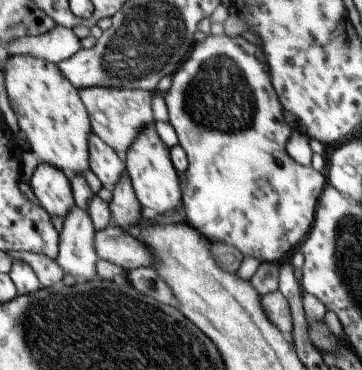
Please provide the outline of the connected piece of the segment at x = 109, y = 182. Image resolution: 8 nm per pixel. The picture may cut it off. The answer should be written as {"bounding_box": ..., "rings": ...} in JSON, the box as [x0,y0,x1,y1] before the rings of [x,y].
{"bounding_box":[89,131,126,191],"rings":[[[94,131],[89,134],[89,168],[98,176],[106,190],[112,191],[126,171],[123,161],[113,148],[104,142]]]}

